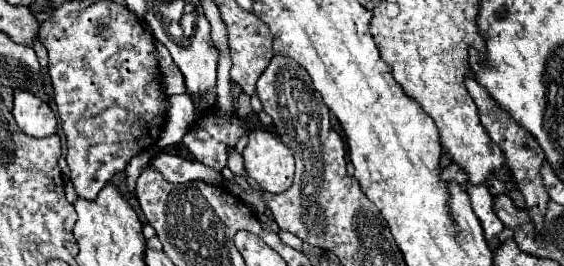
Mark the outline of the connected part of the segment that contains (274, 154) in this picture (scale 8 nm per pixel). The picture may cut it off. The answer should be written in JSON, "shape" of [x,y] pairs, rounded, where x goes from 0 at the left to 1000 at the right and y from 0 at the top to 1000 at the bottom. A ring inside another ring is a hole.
{"shape":[[[449,489],[431,564],[438,662],[456,684],[463,714],[495,729],[520,684],[523,602],[516,564],[502,549],[498,519],[477,489]]]}

